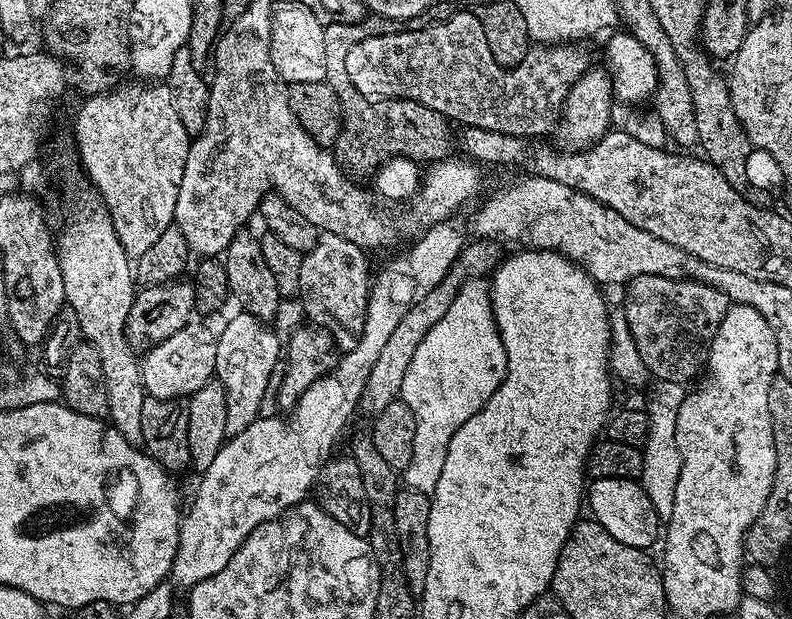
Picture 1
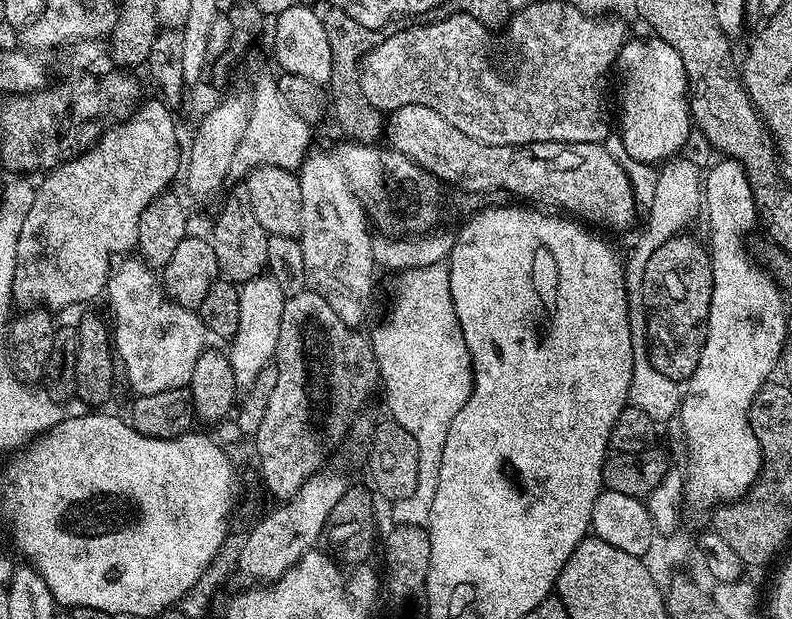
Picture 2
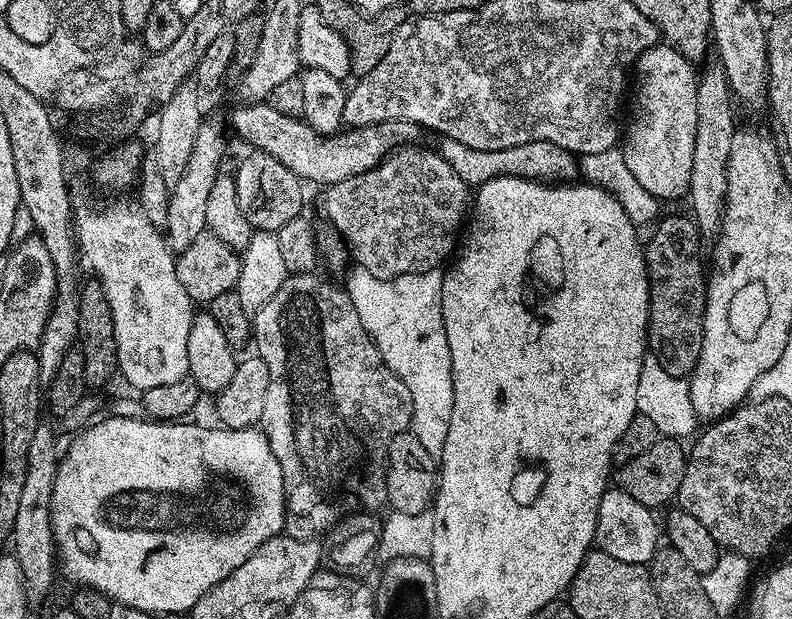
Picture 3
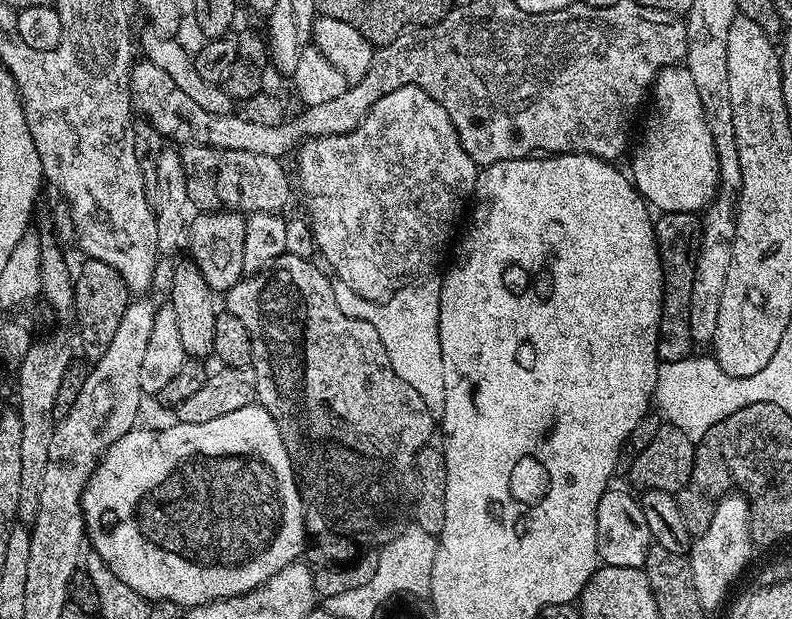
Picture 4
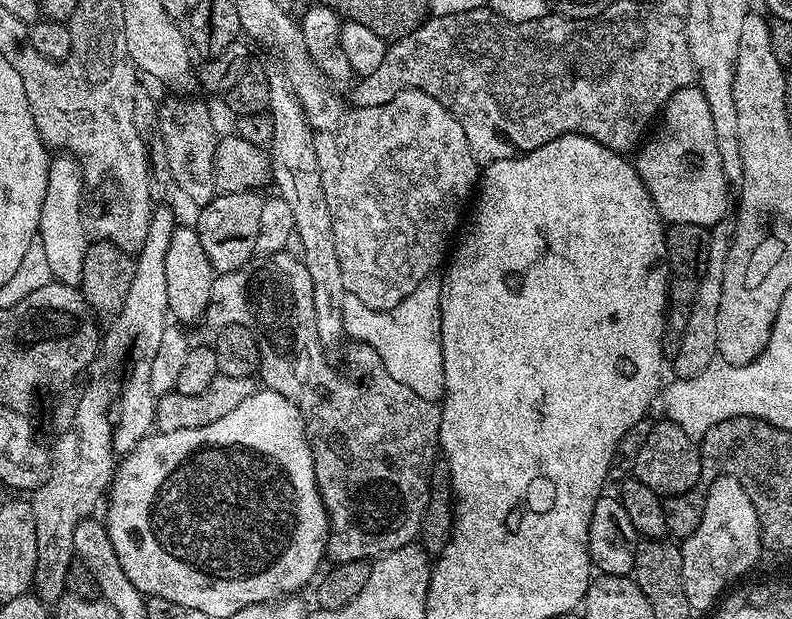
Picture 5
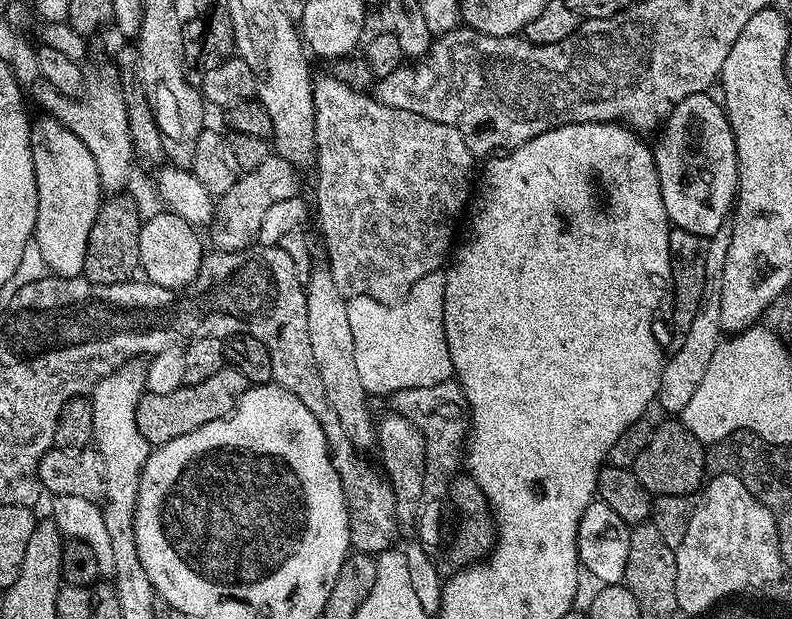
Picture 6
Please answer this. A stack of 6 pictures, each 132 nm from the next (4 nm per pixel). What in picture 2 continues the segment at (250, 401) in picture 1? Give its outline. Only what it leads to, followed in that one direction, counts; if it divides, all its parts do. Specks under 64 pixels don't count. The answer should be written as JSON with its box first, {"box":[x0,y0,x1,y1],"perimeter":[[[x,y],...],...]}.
{"box":[226,275,285,390],"perimeter":[[[270,275],[256,276],[239,285],[240,301],[238,302],[238,330],[230,338],[232,349],[226,355],[234,370],[236,387],[247,390],[254,386],[258,374],[273,363],[278,346],[278,326],[282,322],[285,295],[282,286]]]}

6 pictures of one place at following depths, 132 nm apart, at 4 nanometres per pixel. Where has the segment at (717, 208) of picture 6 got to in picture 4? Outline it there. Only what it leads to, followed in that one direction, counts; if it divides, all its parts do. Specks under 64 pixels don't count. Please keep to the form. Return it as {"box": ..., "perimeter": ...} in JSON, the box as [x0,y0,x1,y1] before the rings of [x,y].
{"box":[630,63,720,213],"perimeter":[[[678,63],[663,68],[650,89],[650,100],[656,105],[648,116],[648,125],[640,136],[636,153],[635,148],[631,153],[630,179],[636,185],[636,191],[657,213],[703,213],[716,196],[720,175],[714,138],[710,138],[702,98],[698,98],[688,67]]]}

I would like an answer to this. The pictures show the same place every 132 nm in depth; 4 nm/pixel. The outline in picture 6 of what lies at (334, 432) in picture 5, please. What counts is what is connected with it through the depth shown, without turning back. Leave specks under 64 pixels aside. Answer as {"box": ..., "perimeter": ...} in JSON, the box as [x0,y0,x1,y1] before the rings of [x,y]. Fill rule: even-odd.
{"box":[181,246,470,554],"perimeter":[[[253,246],[243,252],[209,251],[181,296],[182,335],[219,340],[238,335],[258,338],[270,354],[273,381],[295,396],[307,397],[308,383],[314,380],[314,365],[306,318],[306,288],[284,249]],[[455,379],[442,382],[438,386],[422,386],[421,388],[407,388],[401,392],[391,393],[391,411],[406,417],[422,434],[424,439],[424,495],[422,507],[418,512],[420,520],[419,543],[425,549],[439,549],[440,544],[440,507],[445,507],[448,498],[448,485],[456,479],[462,468],[462,449],[466,444],[466,437],[470,427],[468,406],[464,402],[464,391]],[[344,446],[340,456],[335,457],[336,473],[342,482],[342,490],[348,507],[348,521],[350,522],[350,542],[352,548],[358,552],[379,554],[389,551],[396,540],[396,499],[392,493],[392,485],[383,475],[371,472],[366,465],[356,460],[353,449]]]}

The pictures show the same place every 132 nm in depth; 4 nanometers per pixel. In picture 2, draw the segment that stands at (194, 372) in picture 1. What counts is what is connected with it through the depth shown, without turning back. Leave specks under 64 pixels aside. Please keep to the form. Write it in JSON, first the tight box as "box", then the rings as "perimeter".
{"box":[106,258,206,396],"perimeter":[[[124,258],[120,265],[111,269],[108,277],[106,297],[112,307],[110,324],[113,328],[114,350],[118,355],[122,372],[128,375],[128,384],[133,388],[136,396],[146,394],[158,394],[162,390],[174,390],[175,388],[187,388],[190,382],[190,374],[194,374],[194,362],[206,351],[204,336],[206,329],[199,315],[191,308],[183,308],[181,304],[175,304],[164,293],[164,285],[161,277],[153,269],[149,268],[139,258]]]}

